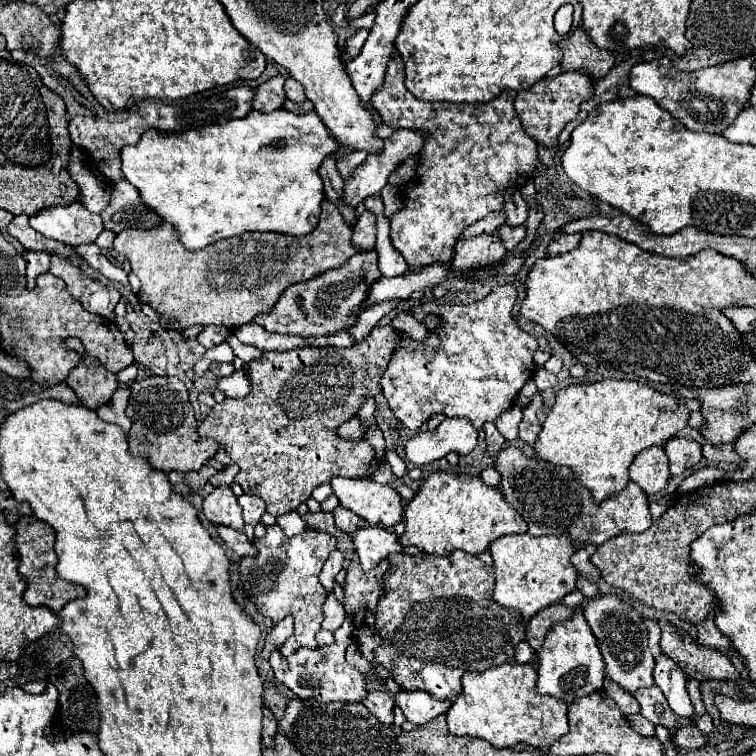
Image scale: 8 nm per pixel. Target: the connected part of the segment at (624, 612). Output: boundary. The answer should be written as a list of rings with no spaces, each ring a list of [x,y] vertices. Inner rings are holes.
[[[597,594],[593,600],[589,600],[583,606],[585,620],[591,626],[591,632],[597,638],[597,646],[603,654],[605,660],[605,670],[607,674],[625,690],[639,690],[653,686],[653,666],[655,658],[647,646],[649,640],[649,630],[641,614],[627,604],[621,596],[617,594]]]

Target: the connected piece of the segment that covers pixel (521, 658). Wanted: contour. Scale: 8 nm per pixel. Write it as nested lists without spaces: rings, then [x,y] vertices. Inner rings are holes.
[[[527,641],[517,644],[517,650],[515,650],[515,662],[529,662],[529,658],[535,656],[535,650],[529,646]]]

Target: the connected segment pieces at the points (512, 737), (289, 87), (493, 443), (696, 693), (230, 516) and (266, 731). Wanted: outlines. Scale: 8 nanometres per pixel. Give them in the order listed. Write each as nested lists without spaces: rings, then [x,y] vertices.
[[[501,664],[485,672],[467,672],[461,678],[461,686],[463,686],[463,692],[459,694],[459,698],[455,698],[453,706],[447,710],[449,732],[455,736],[485,738],[497,748],[507,748],[507,746],[525,742],[525,744],[531,744],[533,748],[539,748],[541,752],[547,752],[555,740],[559,740],[561,736],[569,732],[567,704],[561,700],[555,700],[553,696],[537,694],[535,668],[531,664]]]
[[[287,78],[287,82],[285,82],[285,94],[287,94],[287,98],[291,102],[305,102],[307,100],[303,86],[297,80],[293,80],[293,78]]]
[[[485,422],[483,424],[483,432],[485,432],[485,442],[487,442],[489,456],[497,454],[497,444],[501,444],[501,446],[507,444],[507,440],[499,434],[499,430],[497,430],[497,426],[493,422]]]
[[[690,679],[688,681],[687,690],[690,695],[691,701],[694,706],[695,714],[692,719],[695,719],[705,713],[705,707],[703,706],[702,696],[699,689],[700,682],[696,679]]]
[[[227,484],[217,486],[203,502],[203,514],[215,526],[229,526],[235,530],[243,530],[241,506]]]
[[[265,708],[263,710],[263,744],[267,748],[275,748],[275,732],[277,732],[277,720],[273,718],[271,710]]]

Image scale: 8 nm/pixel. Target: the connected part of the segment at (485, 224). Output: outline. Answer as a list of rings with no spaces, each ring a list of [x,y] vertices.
[[[501,210],[499,212],[495,212],[495,214],[489,214],[487,218],[483,218],[483,220],[479,220],[479,222],[475,222],[473,226],[469,226],[463,234],[461,234],[461,240],[465,240],[465,238],[471,238],[471,236],[477,236],[477,234],[491,234],[491,232],[495,232],[501,224],[505,224],[505,216],[507,214],[503,214]]]

